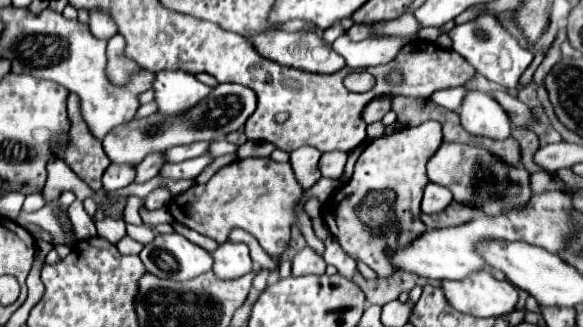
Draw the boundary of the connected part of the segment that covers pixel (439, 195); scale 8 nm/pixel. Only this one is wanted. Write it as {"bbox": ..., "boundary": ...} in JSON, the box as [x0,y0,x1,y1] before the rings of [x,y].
{"bbox":[421,183,453,215],"boundary":[[[427,183],[423,203],[421,203],[421,211],[433,215],[433,213],[443,211],[451,201],[453,201],[453,195],[449,193],[449,189],[445,189],[437,183]]]}

